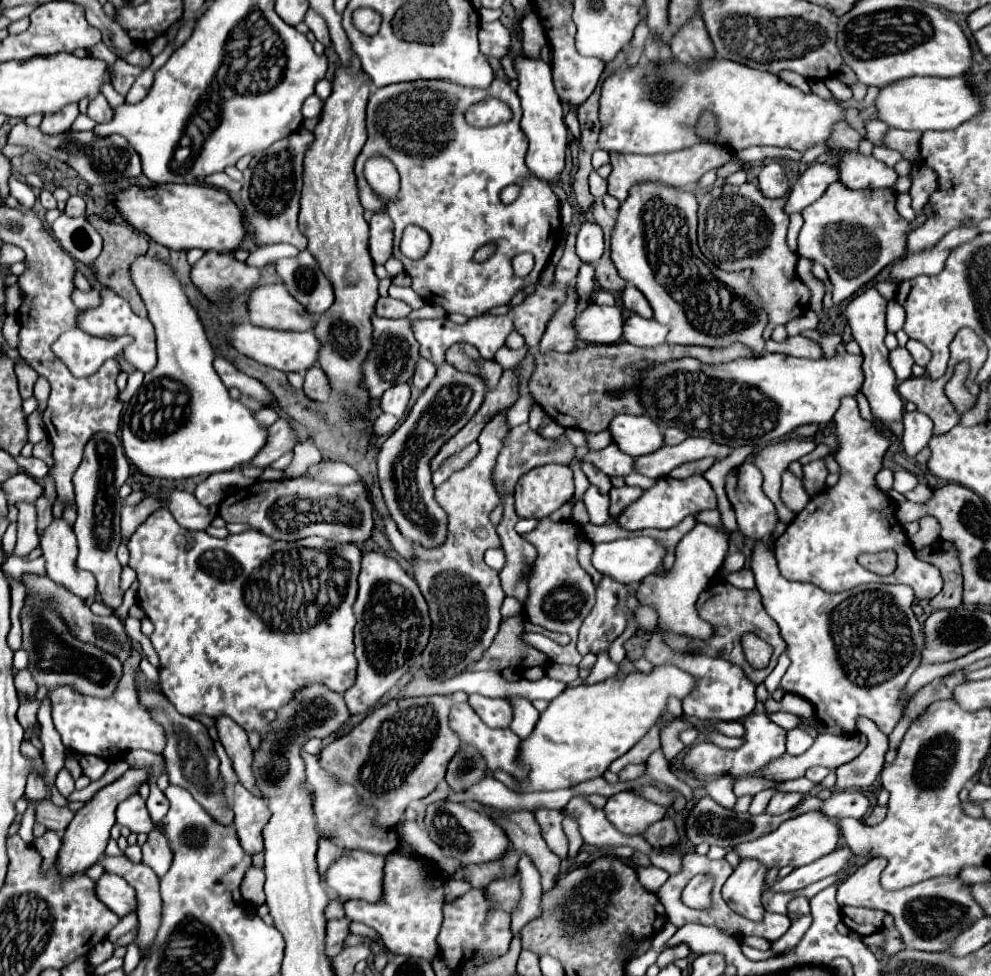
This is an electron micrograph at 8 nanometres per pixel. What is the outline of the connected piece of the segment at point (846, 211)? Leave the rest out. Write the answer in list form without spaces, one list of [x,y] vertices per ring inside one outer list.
[[[841,182],[831,184],[825,194],[803,210],[805,224],[799,232],[799,256],[825,266],[831,286],[833,302],[839,304],[853,296],[861,286],[871,282],[885,266],[907,254],[907,236],[925,220],[909,222],[897,208],[895,188],[883,190],[851,190]]]

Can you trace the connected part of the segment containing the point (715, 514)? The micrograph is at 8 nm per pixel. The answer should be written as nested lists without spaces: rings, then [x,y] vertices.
[[[718,509],[711,510],[711,512],[701,512],[701,514],[697,514],[697,520],[699,520],[699,522],[705,522],[705,524],[714,526],[723,532],[729,533],[721,522],[721,516]]]

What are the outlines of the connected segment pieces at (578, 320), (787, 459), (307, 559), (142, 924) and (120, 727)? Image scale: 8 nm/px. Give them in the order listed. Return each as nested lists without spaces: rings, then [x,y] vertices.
[[[589,304],[573,320],[577,340],[587,344],[619,342],[623,332],[621,326],[623,326],[623,312],[617,306]]]
[[[784,438],[755,454],[755,466],[763,472],[765,478],[763,492],[775,504],[779,519],[786,524],[790,524],[796,515],[780,498],[782,474],[793,460],[799,460],[801,456],[813,452],[813,448],[815,448],[813,439]]]
[[[161,508],[153,512],[131,536],[127,544],[131,552],[129,566],[137,572],[139,580],[139,606],[145,610],[147,618],[153,622],[155,630],[149,636],[153,642],[153,648],[159,654],[161,666],[159,666],[159,680],[161,680],[161,690],[169,698],[169,702],[175,706],[175,710],[183,716],[193,716],[193,714],[205,714],[213,720],[219,716],[229,716],[233,718],[245,732],[259,732],[261,740],[267,738],[271,726],[265,726],[263,714],[267,710],[279,710],[285,704],[289,704],[295,698],[295,692],[301,690],[307,684],[323,684],[333,692],[345,692],[353,686],[353,680],[357,678],[357,660],[355,660],[355,646],[353,646],[353,628],[355,628],[355,616],[353,616],[353,602],[357,596],[357,576],[359,576],[359,566],[361,566],[361,556],[363,552],[359,546],[353,544],[335,544],[329,540],[323,540],[319,536],[295,540],[295,542],[275,542],[273,538],[257,532],[257,530],[247,530],[241,534],[227,536],[223,540],[209,536],[207,532],[191,532],[181,528],[171,512],[167,508]]]
[[[127,856],[103,858],[101,864],[107,872],[115,872],[125,878],[137,892],[137,916],[139,916],[139,950],[149,946],[157,934],[161,922],[161,896],[159,896],[159,878],[145,864],[133,864]]]
[[[133,654],[133,662],[123,664],[123,678],[115,690],[115,694],[107,700],[91,698],[91,696],[79,696],[69,686],[59,686],[51,692],[51,704],[53,704],[53,722],[57,732],[61,734],[61,740],[65,748],[81,752],[81,754],[113,754],[113,752],[127,752],[133,748],[149,750],[155,754],[161,754],[165,748],[165,730],[153,720],[149,710],[139,702],[137,698],[137,682],[135,674],[141,662],[141,654]]]

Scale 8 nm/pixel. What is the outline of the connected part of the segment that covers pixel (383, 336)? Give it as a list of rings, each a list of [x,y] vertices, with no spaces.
[[[425,304],[421,310],[413,310],[407,318],[401,320],[389,320],[389,318],[379,318],[373,316],[373,348],[363,364],[363,386],[369,390],[371,398],[379,398],[387,388],[393,384],[403,384],[413,378],[417,360],[419,356],[419,344],[409,328],[409,320],[413,318],[435,318],[435,316],[447,316],[447,312],[441,306],[435,304]]]

